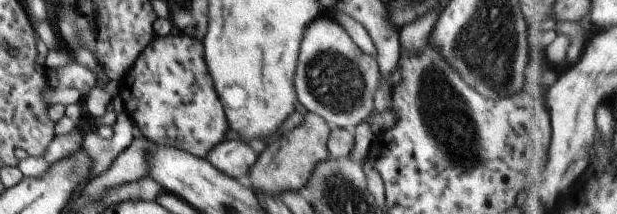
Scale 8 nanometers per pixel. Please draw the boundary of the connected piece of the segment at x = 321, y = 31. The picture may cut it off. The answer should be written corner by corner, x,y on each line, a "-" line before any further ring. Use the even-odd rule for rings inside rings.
322,18
314,20
304,32
294,86
300,104
308,112
318,114
332,127
354,128
375,111
374,96
380,86
380,73
377,60
364,54
342,26

